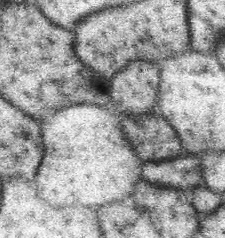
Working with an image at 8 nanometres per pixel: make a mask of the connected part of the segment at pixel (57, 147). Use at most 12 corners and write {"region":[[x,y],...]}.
{"region":[[82,103],[39,123],[47,203],[121,201],[143,160]]}

